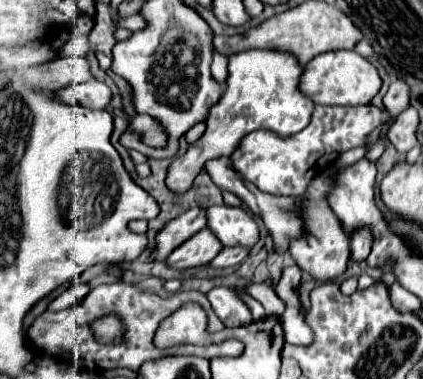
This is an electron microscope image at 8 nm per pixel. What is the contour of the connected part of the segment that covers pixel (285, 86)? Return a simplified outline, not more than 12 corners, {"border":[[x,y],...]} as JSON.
{"border":[[253,49],[229,59],[203,137],[171,163],[185,193],[207,161],[251,131],[291,137],[315,105],[299,63]]}

